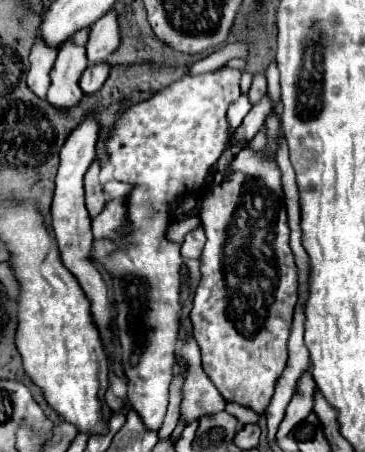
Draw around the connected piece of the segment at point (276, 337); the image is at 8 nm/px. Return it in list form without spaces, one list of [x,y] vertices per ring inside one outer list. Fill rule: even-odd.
[[[249,148],[245,152],[239,152],[233,160],[233,168],[235,174],[231,176],[229,182],[211,186],[203,198],[201,198],[201,206],[199,206],[199,216],[203,222],[203,230],[207,236],[203,254],[201,254],[201,282],[195,290],[195,298],[193,298],[193,310],[191,310],[191,322],[193,322],[193,334],[195,340],[201,348],[201,356],[203,356],[203,370],[207,372],[207,376],[213,380],[213,384],[219,388],[219,392],[223,394],[223,398],[227,402],[237,402],[241,406],[249,406],[253,408],[257,414],[263,414],[271,394],[275,390],[275,382],[277,378],[283,374],[285,364],[287,364],[287,340],[289,340],[289,332],[291,332],[291,320],[293,320],[293,308],[297,302],[297,266],[293,260],[293,252],[289,248],[289,224],[287,224],[287,210],[285,210],[285,196],[281,190],[281,172],[277,164],[261,164],[261,152],[253,154]],[[271,276],[275,278],[273,282],[273,304],[269,306],[269,280]]]

